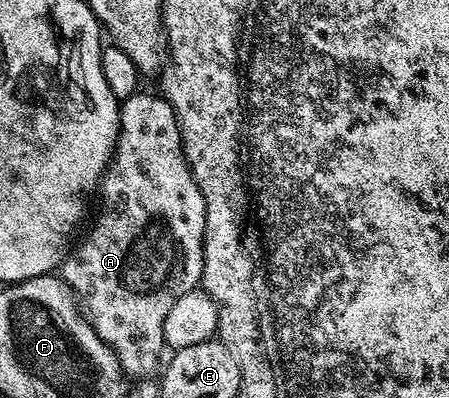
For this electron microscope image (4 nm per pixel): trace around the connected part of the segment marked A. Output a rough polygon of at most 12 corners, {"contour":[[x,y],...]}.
{"contour":[[161,94],[121,100],[60,264],[127,376],[202,282],[206,206]]}

